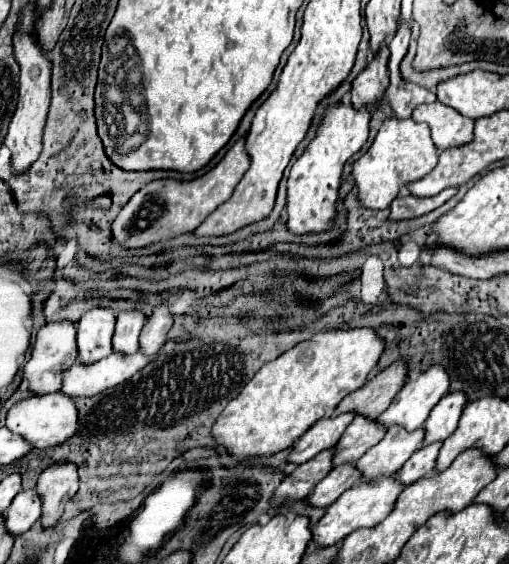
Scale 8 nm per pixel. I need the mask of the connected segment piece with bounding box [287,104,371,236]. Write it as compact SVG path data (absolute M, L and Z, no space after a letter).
M337 104L327 110L317 138L293 164L287 180L287 230L291 234L301 236L333 228L343 166L365 146L369 136L369 118L369 110L353 110L351 104Z

